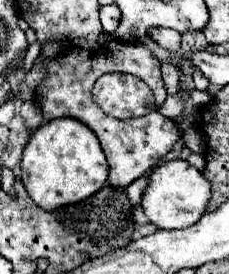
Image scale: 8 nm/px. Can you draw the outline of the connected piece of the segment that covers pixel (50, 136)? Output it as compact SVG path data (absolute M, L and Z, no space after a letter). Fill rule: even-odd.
M70 117L52 119L40 125L28 139L20 165L20 179L28 195L38 207L46 211L54 211L56 207L66 203L84 201L86 197L102 189L108 179L108 161L98 143L98 137L82 121Z

